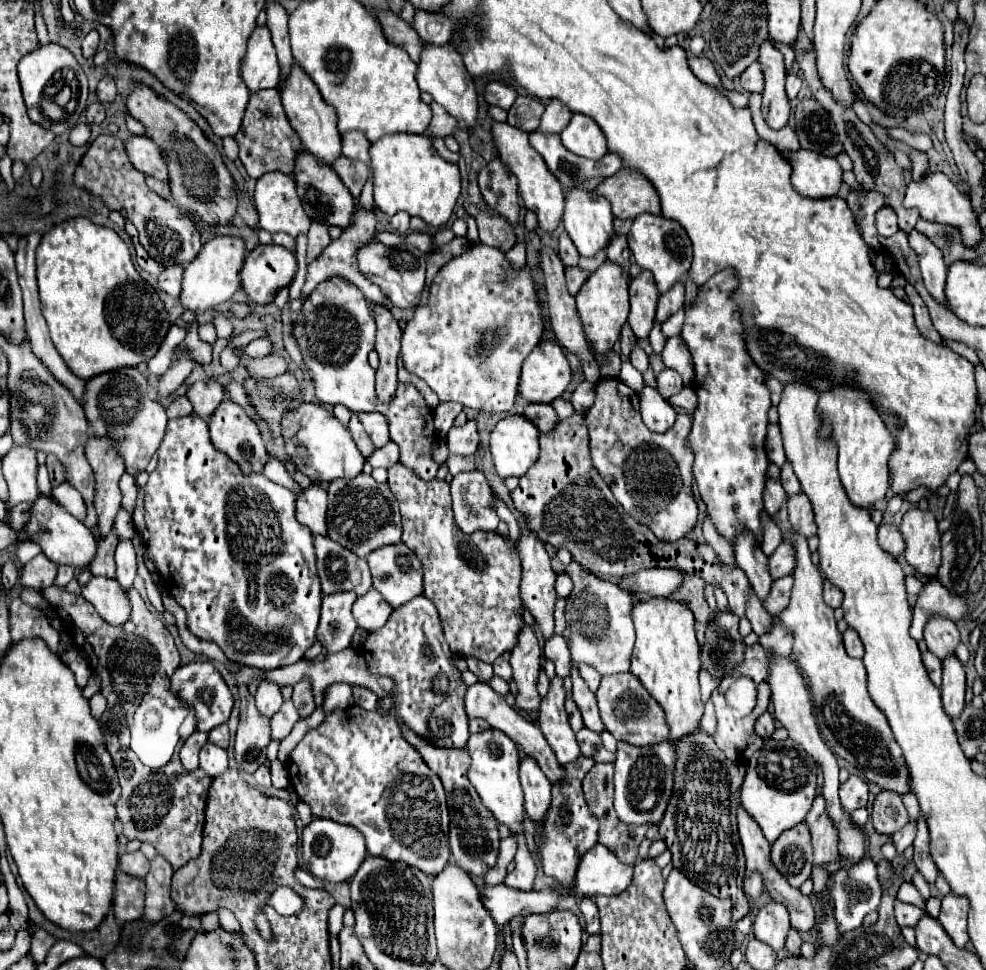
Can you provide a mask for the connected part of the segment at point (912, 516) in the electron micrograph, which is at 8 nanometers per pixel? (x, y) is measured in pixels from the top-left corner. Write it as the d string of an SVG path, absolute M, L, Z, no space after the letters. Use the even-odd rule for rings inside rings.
M912 508L904 514L900 532L906 542L904 556L908 564L928 578L936 576L940 566L940 532L934 514Z

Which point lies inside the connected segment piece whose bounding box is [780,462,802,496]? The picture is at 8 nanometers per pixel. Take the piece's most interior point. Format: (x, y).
(789, 481)

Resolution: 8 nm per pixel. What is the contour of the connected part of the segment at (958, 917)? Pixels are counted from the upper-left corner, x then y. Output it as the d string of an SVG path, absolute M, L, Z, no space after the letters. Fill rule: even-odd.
M950 892L948 896L942 898L942 910L940 910L938 920L958 948L964 948L970 940L968 930L966 930L968 912L970 912L970 902L966 900L966 896L958 896Z

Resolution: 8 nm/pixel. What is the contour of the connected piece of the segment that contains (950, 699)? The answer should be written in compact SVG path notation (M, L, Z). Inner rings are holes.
M946 658L946 662L942 662L944 666L944 674L942 674L942 706L944 712L956 720L960 718L962 710L966 708L966 678L964 678L964 668L958 662L958 658Z

